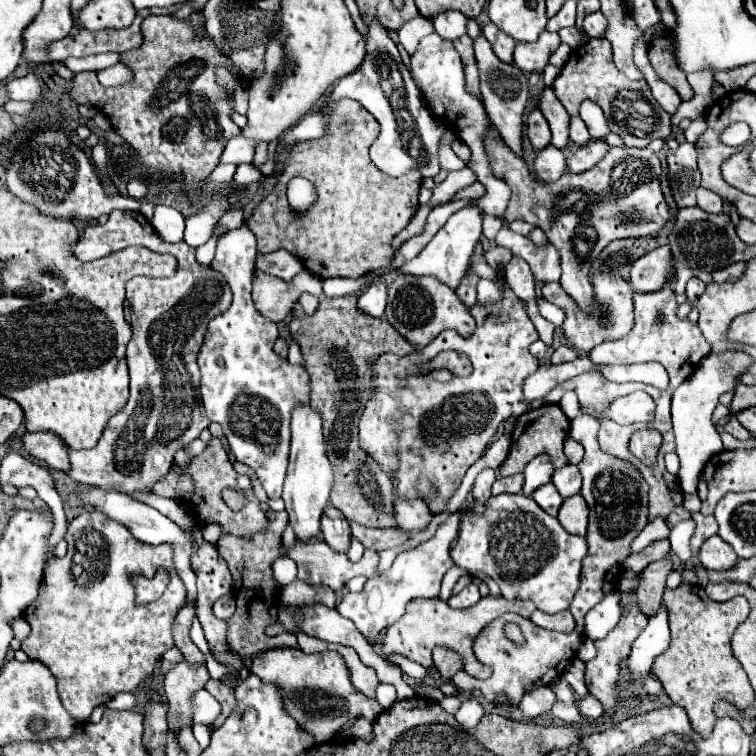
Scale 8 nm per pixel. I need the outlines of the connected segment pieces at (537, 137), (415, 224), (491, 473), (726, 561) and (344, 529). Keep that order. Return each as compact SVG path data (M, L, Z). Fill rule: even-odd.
M537 108L531 110L531 114L527 118L527 136L529 136L535 150L541 150L551 142L549 124L547 124L545 116L541 114L541 110L537 110Z
M427 204L427 206L421 206L421 208L417 210L417 214L411 218L411 222L407 224L407 228L395 236L395 240L393 240L393 248L395 248L395 246L399 246L401 242L409 240L411 236L419 234L419 232L423 230L423 224L425 224L425 218L427 218L427 214L429 214L429 212L431 212L429 204Z
M493 468L481 470L479 476L477 476L477 480L475 480L475 484L473 484L473 498L479 500L479 502L481 500L485 502L485 498L491 496L491 484L493 484L495 478L497 478L497 472Z
M711 536L701 546L699 560L701 560L703 568L725 570L725 568L737 564L737 554L735 554L735 550L725 540L721 540L719 536Z
M327 506L323 516L321 516L321 530L323 530L323 540L335 550L345 554L351 548L351 528L349 522L343 518L343 514Z

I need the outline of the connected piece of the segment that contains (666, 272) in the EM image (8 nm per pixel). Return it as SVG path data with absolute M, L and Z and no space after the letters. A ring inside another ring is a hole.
M661 246L647 252L631 266L629 282L635 292L643 294L657 292L663 286L667 286L667 282L671 284L675 280L677 280L677 268L669 246Z

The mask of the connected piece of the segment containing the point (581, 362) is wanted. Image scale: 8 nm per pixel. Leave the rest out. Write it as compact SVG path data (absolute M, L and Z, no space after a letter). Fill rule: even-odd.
M581 354L579 358L565 362L565 364L541 364L539 370L525 380L523 396L527 402L539 400L549 390L553 390L557 384L571 380L571 378L575 378L575 376L591 370L591 368L593 368L593 364L585 354Z

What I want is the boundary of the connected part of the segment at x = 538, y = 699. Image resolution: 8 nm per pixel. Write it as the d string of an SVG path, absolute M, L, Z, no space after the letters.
M541 686L537 690L531 690L529 694L525 694L525 698L519 704L519 710L523 714L523 718L535 720L537 716L549 712L557 702L555 692L549 686Z

